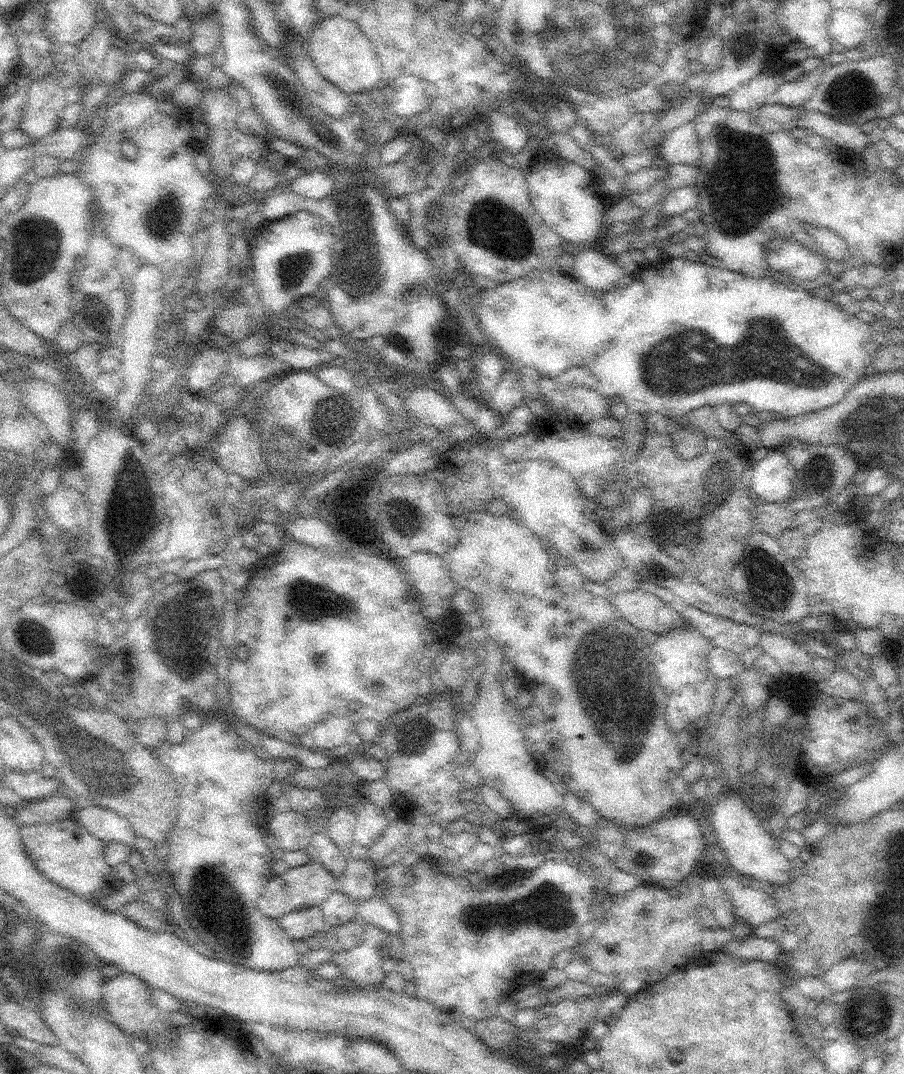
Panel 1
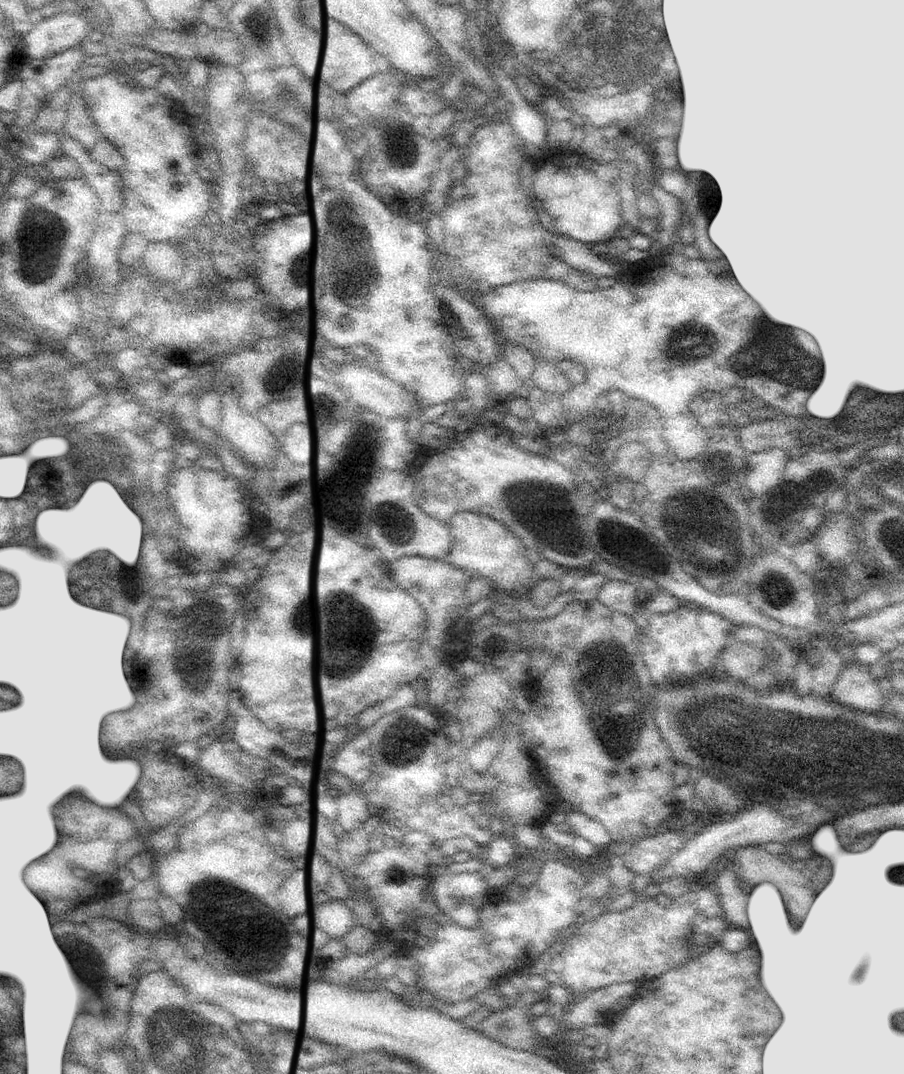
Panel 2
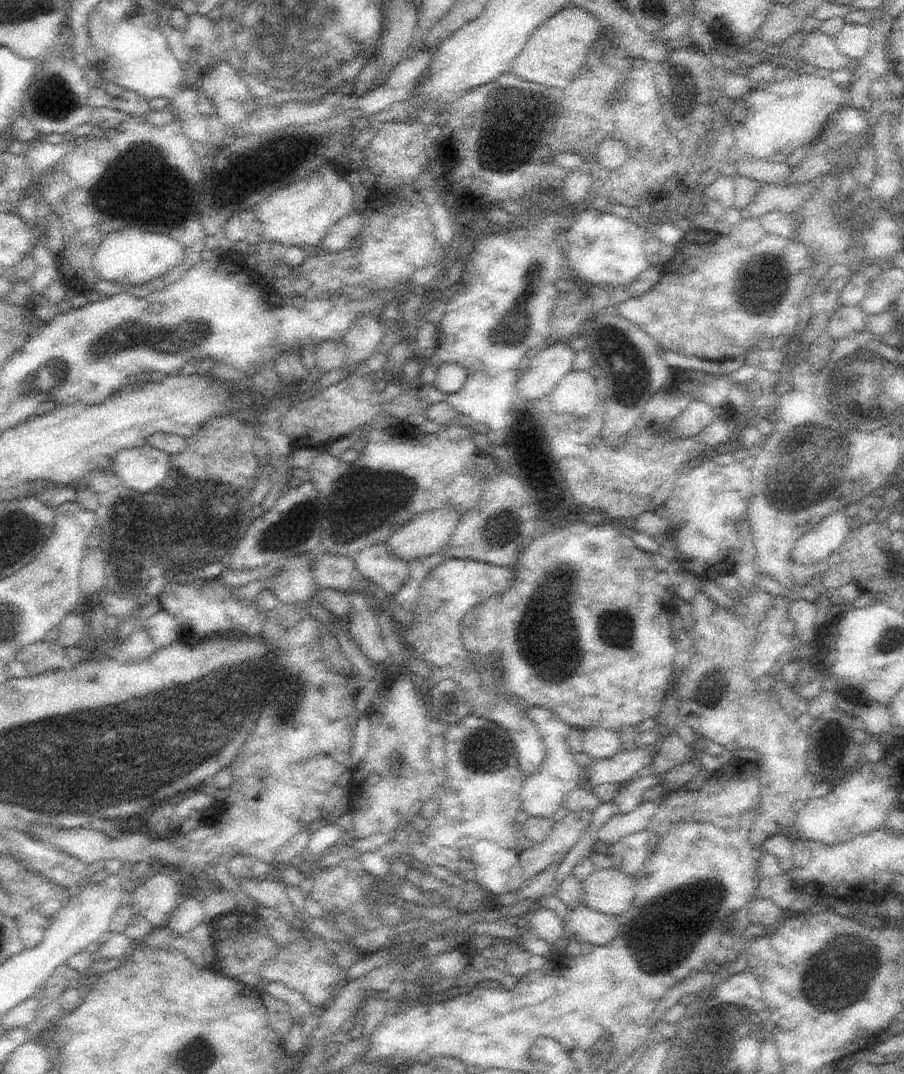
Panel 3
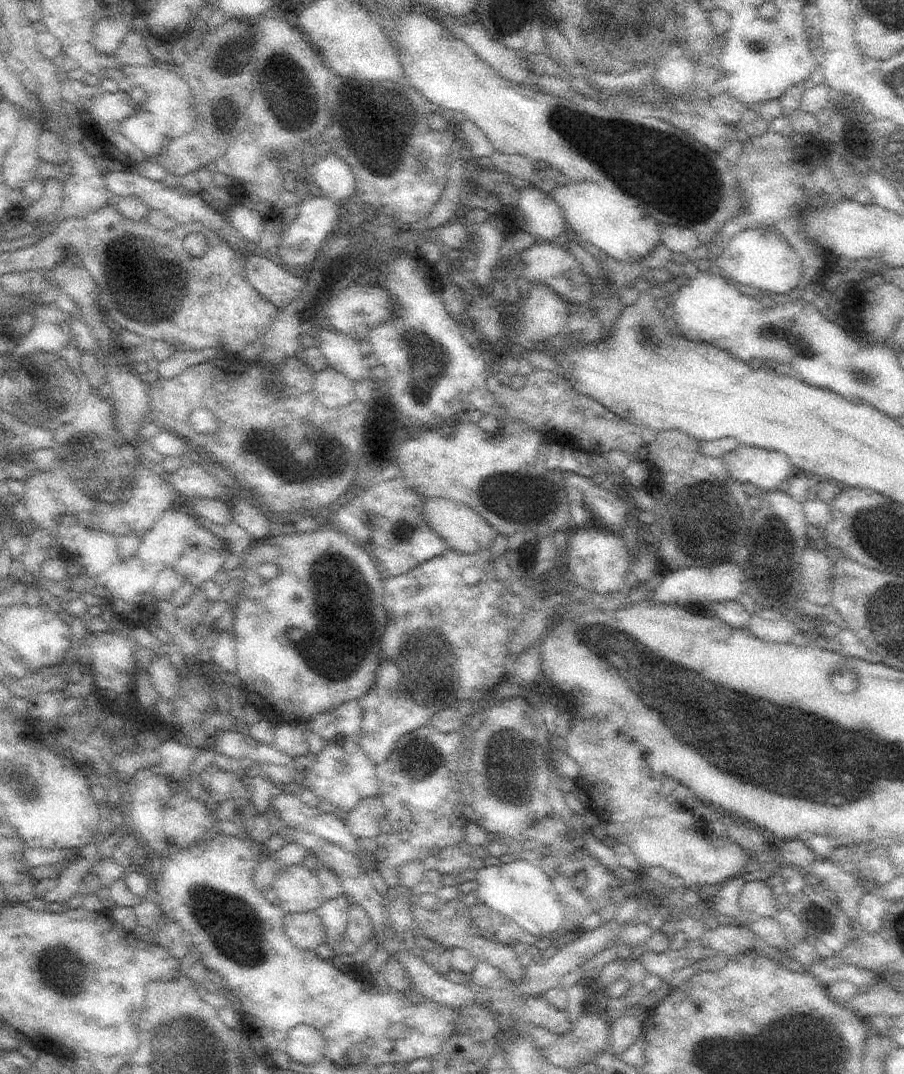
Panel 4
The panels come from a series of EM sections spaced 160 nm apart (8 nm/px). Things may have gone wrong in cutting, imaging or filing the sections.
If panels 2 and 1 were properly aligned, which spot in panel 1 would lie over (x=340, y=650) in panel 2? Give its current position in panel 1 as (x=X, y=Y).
(x=354, y=650)

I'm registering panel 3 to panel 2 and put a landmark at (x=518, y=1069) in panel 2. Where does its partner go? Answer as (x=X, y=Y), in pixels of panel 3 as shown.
(x=380, y=1069)

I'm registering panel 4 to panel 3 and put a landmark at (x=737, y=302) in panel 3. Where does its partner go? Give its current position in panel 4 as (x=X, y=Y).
(x=166, y=302)

